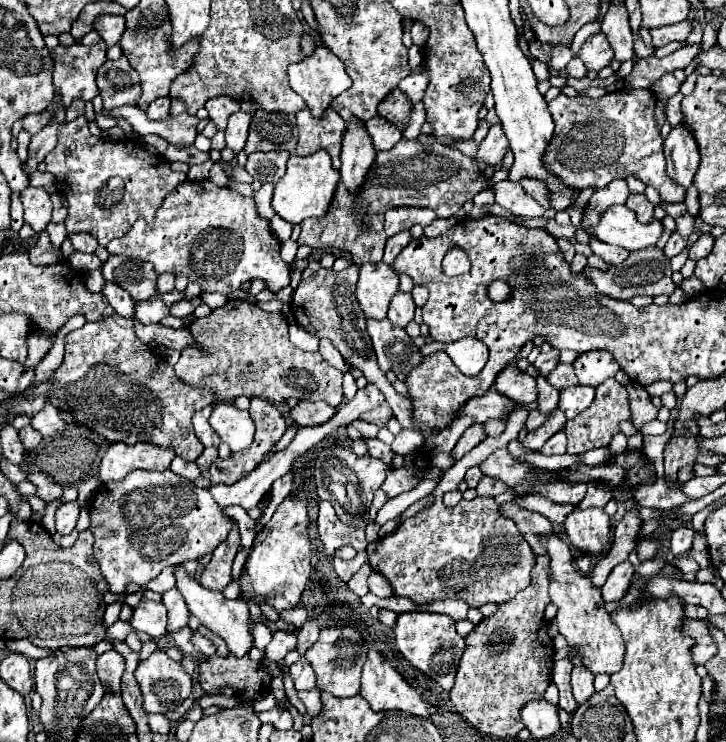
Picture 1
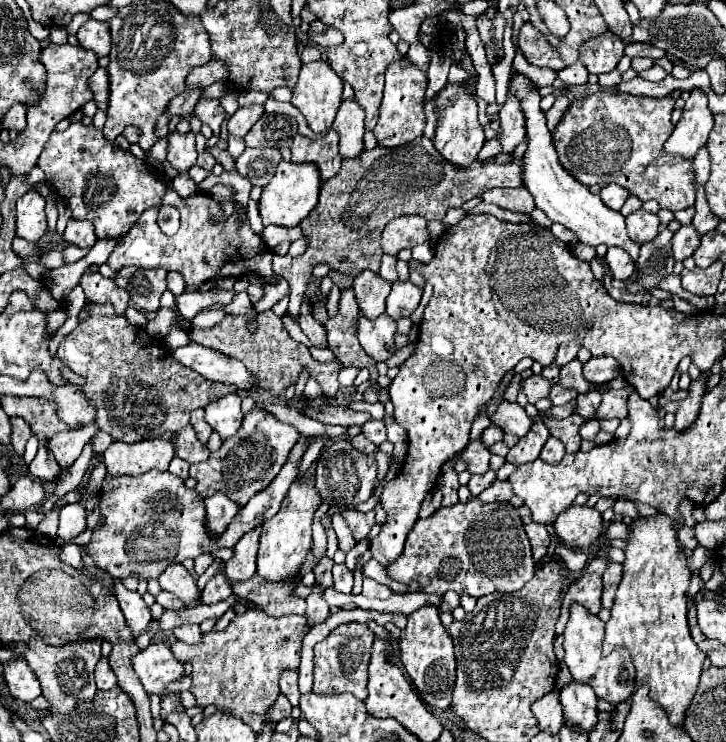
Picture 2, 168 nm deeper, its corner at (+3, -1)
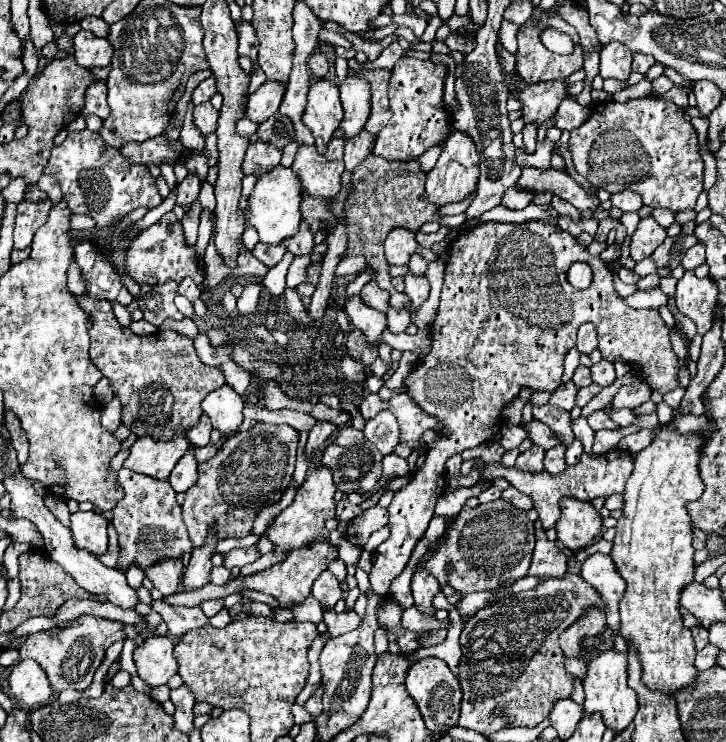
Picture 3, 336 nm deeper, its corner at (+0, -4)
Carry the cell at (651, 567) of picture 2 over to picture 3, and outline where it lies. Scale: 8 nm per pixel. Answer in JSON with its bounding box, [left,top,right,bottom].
[610,408,706,694]

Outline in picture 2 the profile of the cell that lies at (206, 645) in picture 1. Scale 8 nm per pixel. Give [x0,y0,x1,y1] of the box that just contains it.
[173,625,203,643]

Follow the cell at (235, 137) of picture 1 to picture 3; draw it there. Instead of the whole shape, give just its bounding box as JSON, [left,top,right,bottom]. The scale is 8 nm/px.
[246,80,284,122]

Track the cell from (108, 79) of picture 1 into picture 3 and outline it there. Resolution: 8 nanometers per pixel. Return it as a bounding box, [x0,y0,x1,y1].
[82,82,110,118]

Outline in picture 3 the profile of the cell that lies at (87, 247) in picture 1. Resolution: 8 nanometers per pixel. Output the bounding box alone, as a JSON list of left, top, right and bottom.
[70,214,96,232]

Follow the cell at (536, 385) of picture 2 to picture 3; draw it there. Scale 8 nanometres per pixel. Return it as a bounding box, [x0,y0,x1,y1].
[550,382,578,410]

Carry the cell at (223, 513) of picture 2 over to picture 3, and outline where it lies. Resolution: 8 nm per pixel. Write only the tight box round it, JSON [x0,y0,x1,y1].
[182,532,216,590]

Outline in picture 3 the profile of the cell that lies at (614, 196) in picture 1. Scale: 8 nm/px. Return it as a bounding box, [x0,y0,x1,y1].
[612,190,642,212]

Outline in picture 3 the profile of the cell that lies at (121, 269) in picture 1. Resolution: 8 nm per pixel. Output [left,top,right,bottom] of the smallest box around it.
[138,282,184,326]

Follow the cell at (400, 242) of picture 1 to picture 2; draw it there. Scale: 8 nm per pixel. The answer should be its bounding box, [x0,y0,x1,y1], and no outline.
[379,255,397,283]

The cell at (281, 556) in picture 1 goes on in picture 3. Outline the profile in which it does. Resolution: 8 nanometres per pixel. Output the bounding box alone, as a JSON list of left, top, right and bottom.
[266,464,336,554]

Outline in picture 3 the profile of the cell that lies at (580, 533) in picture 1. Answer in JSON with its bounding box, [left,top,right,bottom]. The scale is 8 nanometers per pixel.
[556,498,602,550]

